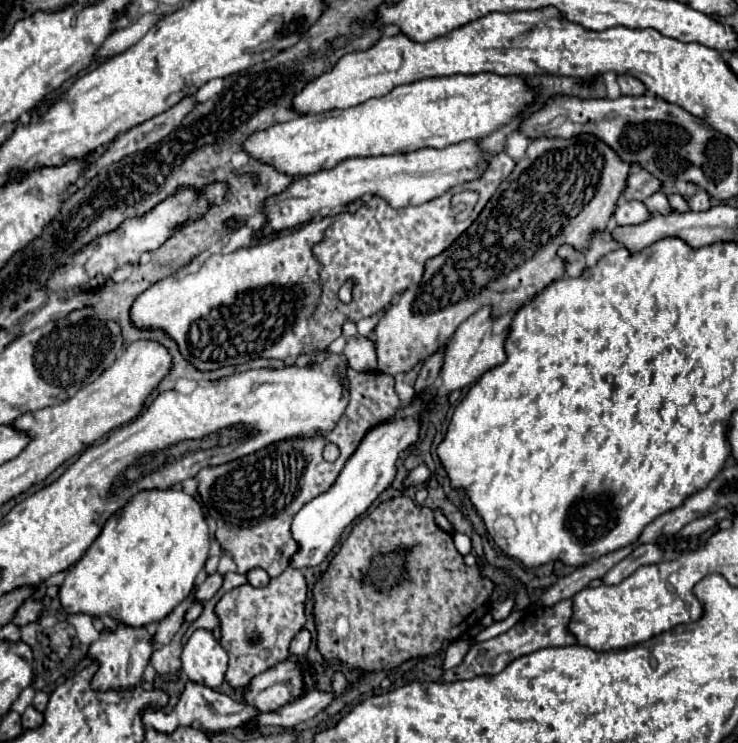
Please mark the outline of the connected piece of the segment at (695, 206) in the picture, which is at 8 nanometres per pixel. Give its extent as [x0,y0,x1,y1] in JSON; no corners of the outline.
[687,191,711,211]

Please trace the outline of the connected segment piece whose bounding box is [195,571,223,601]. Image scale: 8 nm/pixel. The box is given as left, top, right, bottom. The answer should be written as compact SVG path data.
M213 573L213 575L209 575L201 585L199 585L199 589L197 589L197 599L201 599L201 601L209 601L215 593L217 593L217 589L223 585L223 573Z

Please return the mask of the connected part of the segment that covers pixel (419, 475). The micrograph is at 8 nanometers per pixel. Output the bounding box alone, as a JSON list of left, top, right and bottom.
[405,465,431,485]

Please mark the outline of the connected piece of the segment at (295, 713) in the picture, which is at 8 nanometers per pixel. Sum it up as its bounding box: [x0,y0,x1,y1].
[257,689,337,727]

